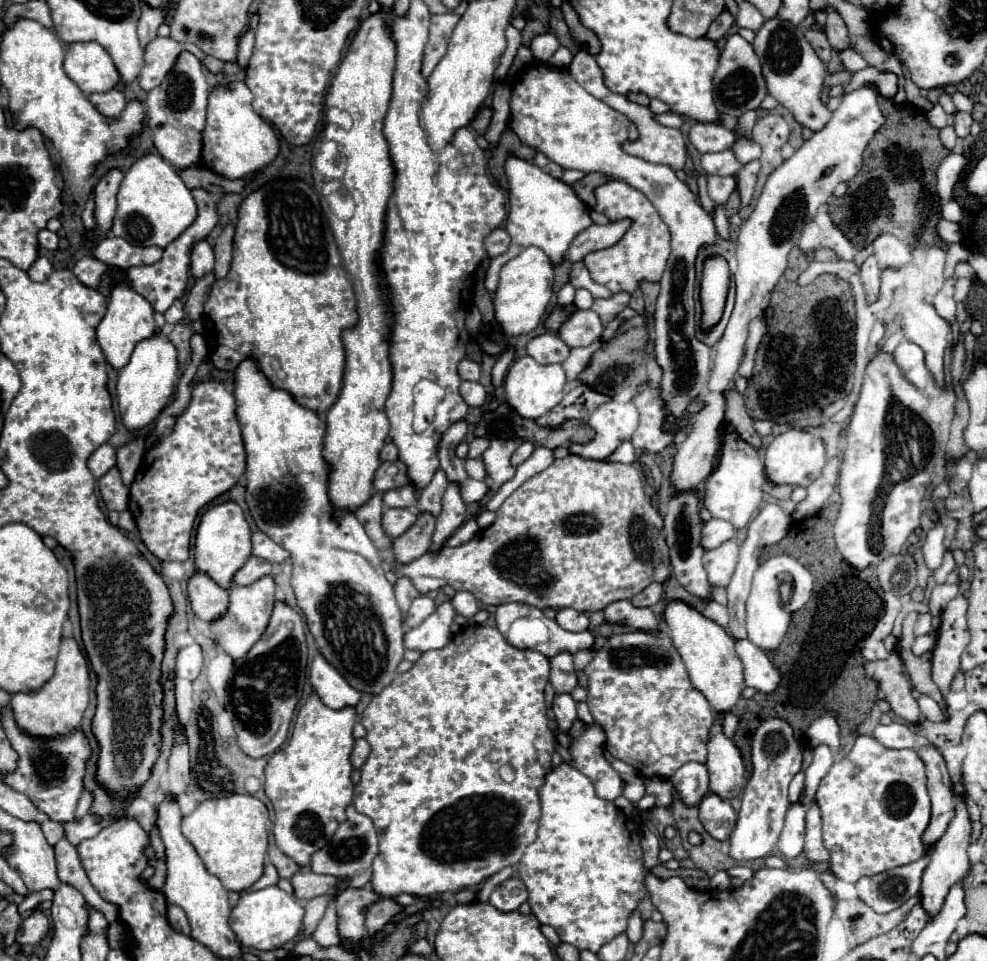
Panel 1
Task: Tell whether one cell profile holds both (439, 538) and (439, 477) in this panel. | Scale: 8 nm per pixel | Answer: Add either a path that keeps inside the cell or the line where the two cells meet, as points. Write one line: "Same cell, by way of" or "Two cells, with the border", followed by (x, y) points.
Two cells, with the border (436, 518), (439, 517), (439, 515), (441, 514), (442, 498), (444, 492), (446, 491), (448, 482)

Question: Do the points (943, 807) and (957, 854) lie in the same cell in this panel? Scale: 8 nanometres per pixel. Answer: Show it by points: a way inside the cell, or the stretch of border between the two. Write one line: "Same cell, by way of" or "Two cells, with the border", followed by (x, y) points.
Two cells, with the border (936, 843), (943, 836), (949, 823), (951, 823), (956, 815), (956, 798), (958, 796)

